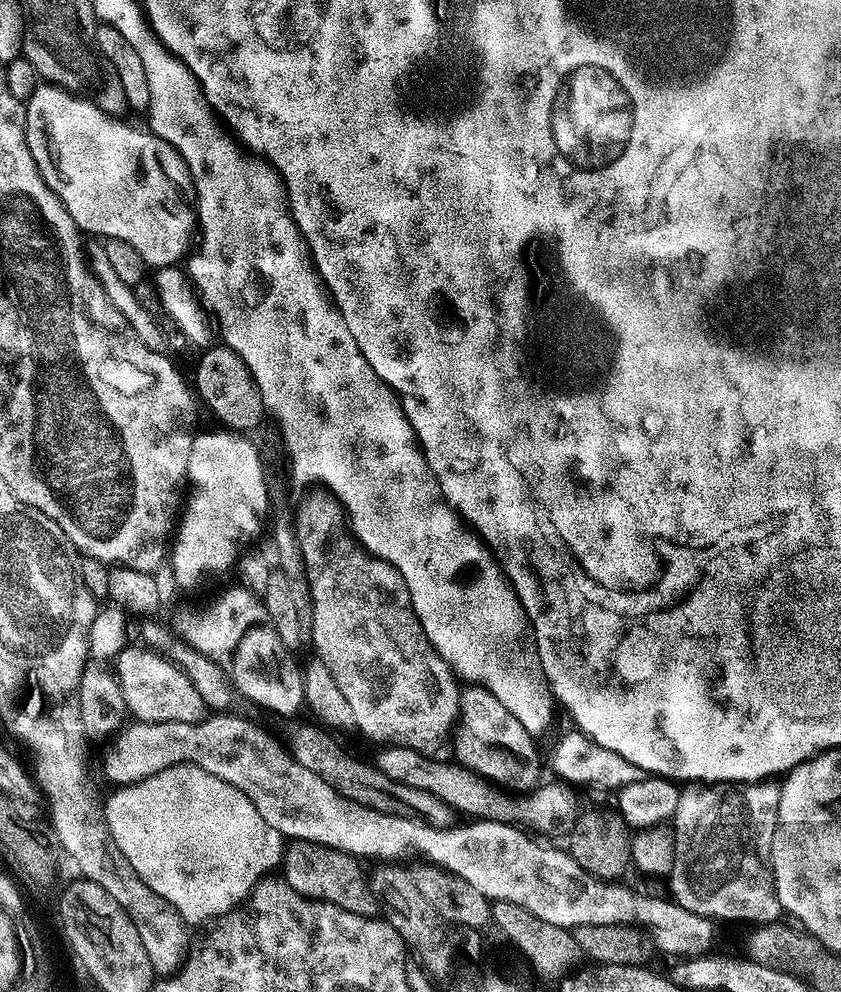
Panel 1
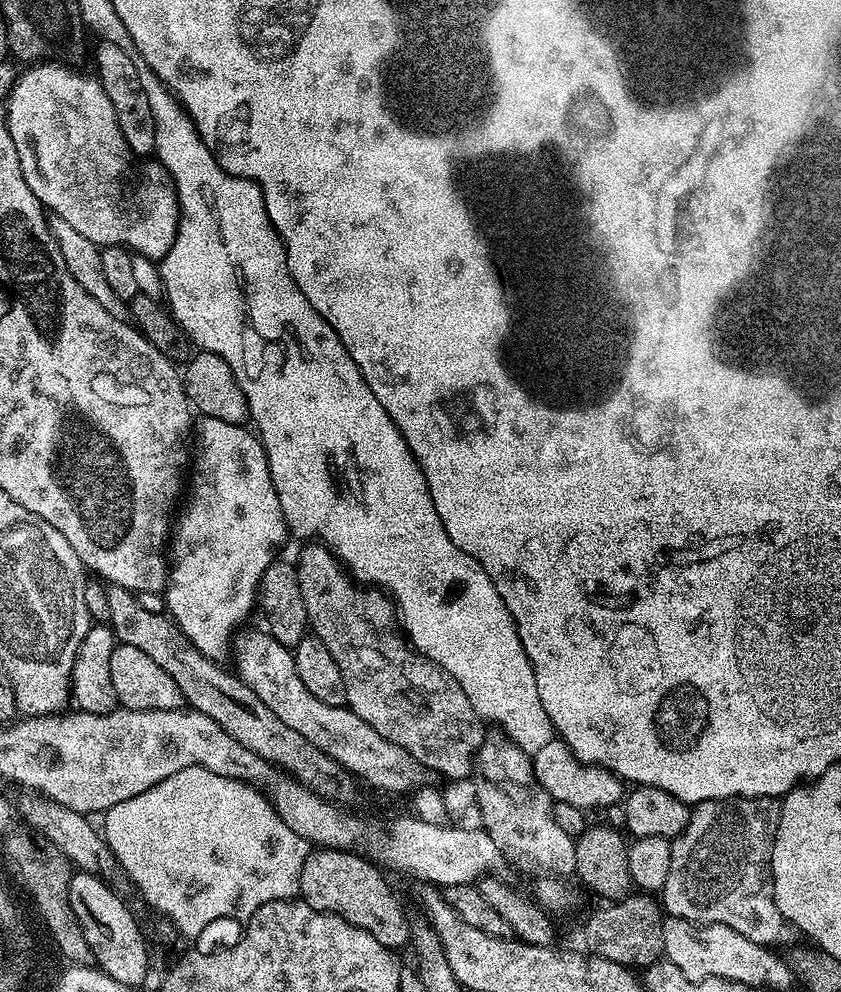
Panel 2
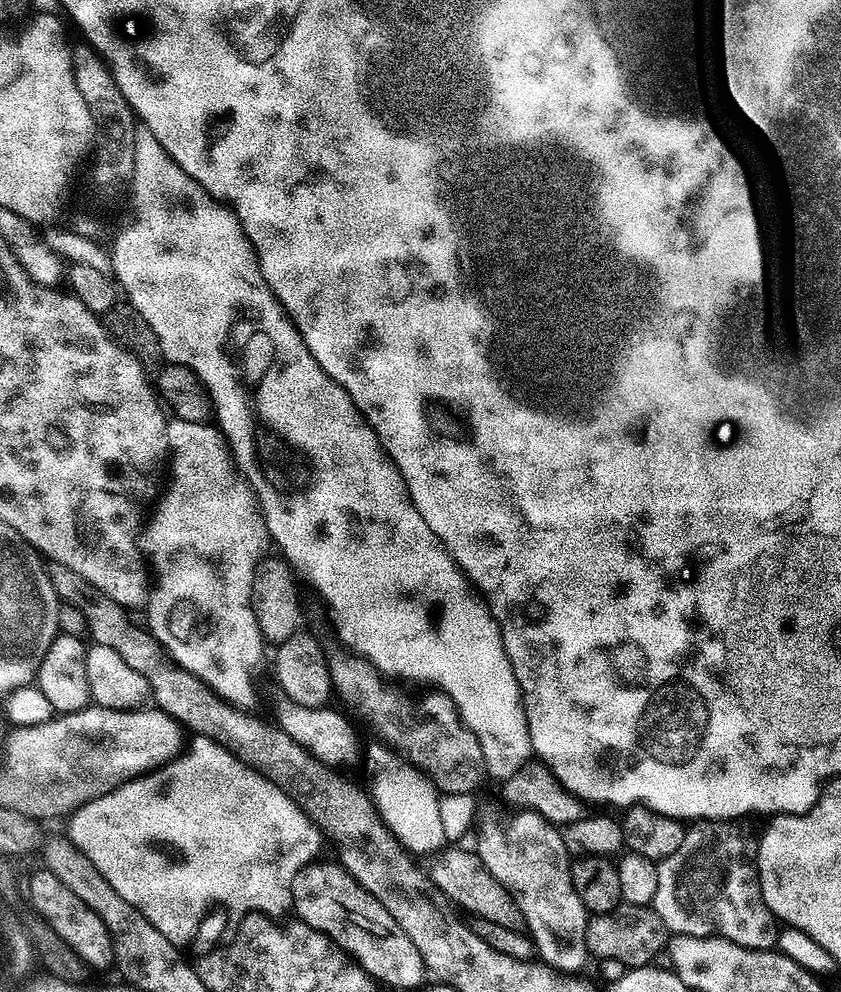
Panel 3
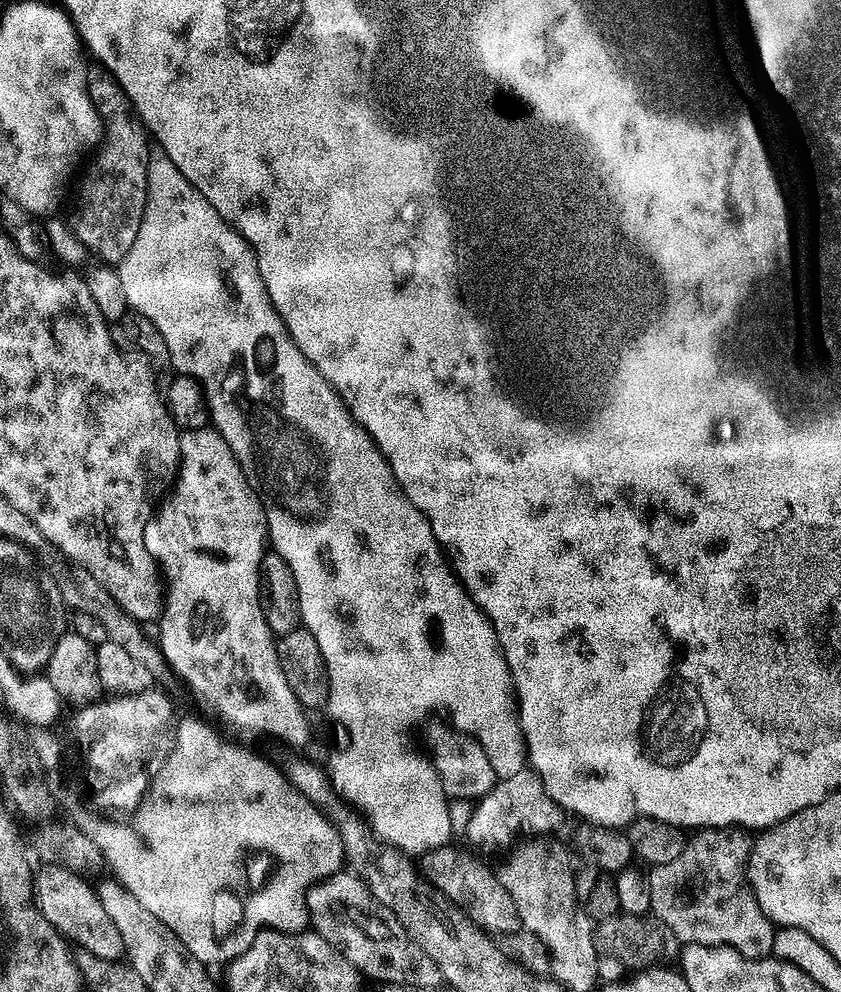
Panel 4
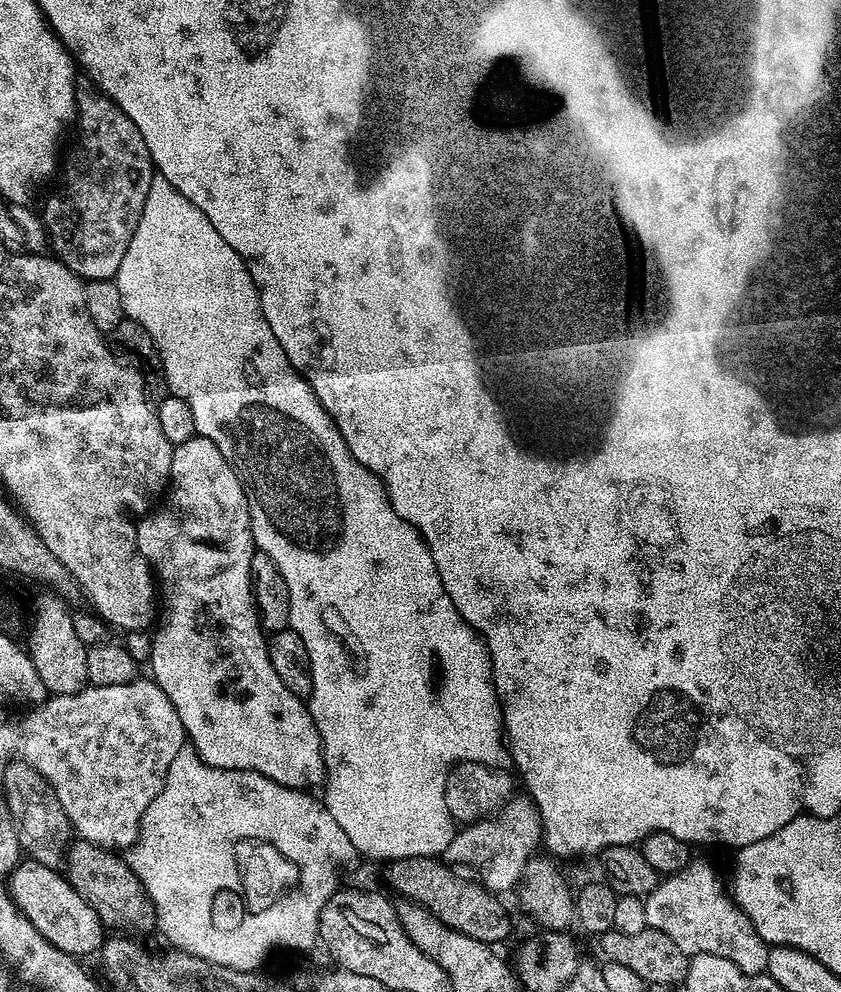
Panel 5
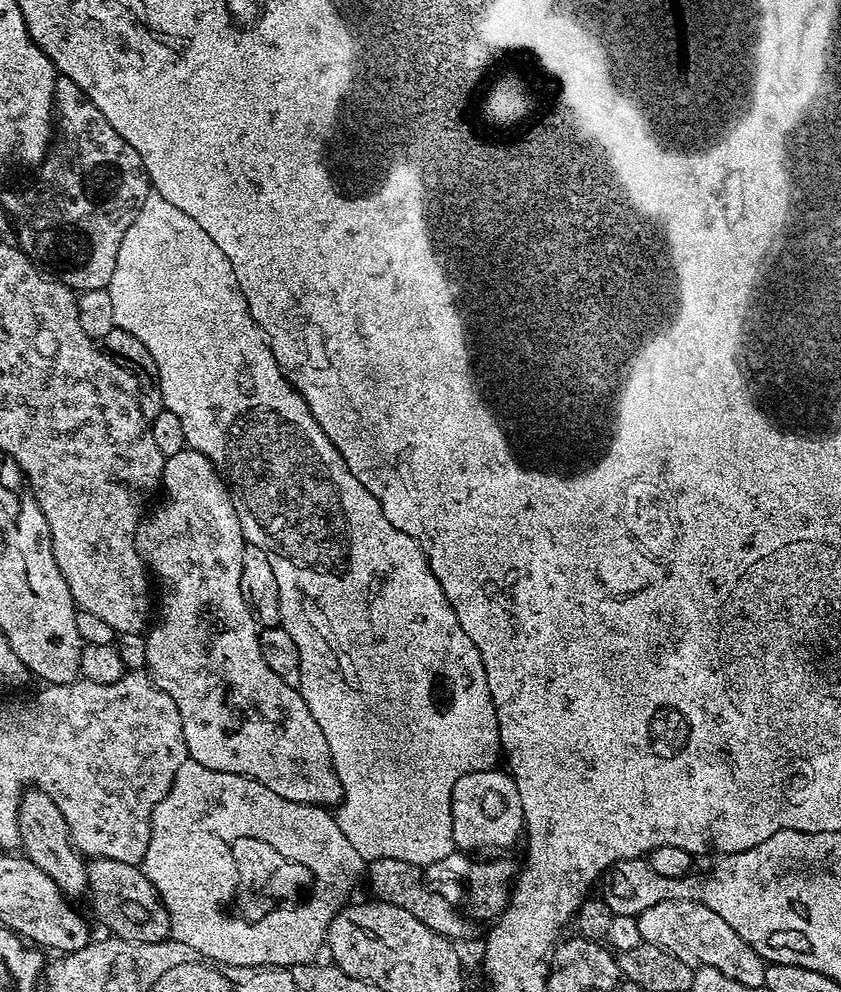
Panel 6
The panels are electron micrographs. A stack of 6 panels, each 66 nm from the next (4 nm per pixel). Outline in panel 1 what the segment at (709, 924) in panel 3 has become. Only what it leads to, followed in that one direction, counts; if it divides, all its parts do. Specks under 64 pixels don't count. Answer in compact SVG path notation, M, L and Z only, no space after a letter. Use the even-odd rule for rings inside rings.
M759 780L757 784L696 784L688 786L680 793L678 810L674 817L674 866L672 872L666 877L666 884L670 891L671 899L678 906L686 906L699 916L707 916L713 922L720 920L741 920L747 926L759 926L762 924L775 924L781 919L782 909L776 897L776 881L772 879L772 843L774 842L774 830L778 822L778 802L780 801L780 784L772 780Z

